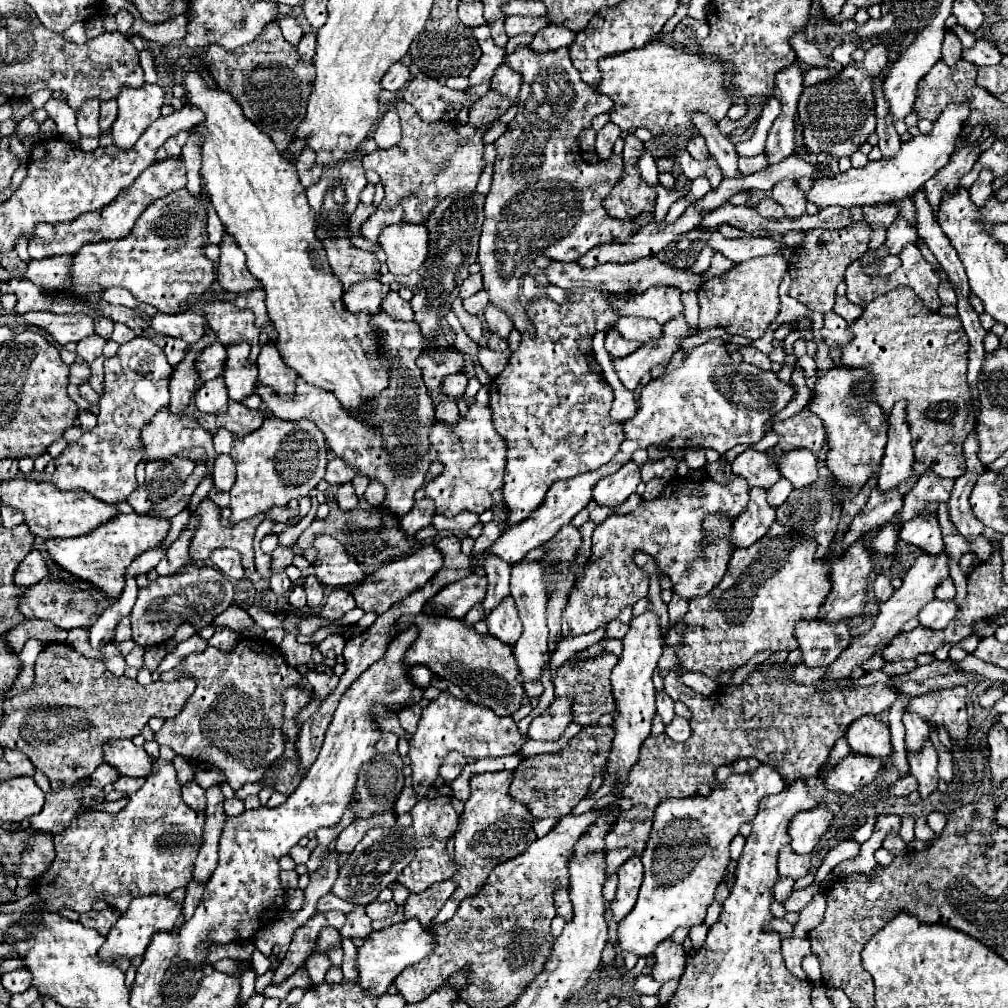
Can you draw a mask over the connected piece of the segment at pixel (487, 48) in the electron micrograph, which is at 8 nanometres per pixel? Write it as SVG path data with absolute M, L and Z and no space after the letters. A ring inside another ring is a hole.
M487 24L485 26L479 26L479 28L473 28L473 32L475 32L475 38L477 38L481 50L483 50L483 56L479 58L479 64L475 66L475 70L471 72L471 78L469 78L471 84L475 86L475 84L479 84L483 80L493 78L495 70L503 64L505 48L501 48L501 46L497 46L493 42L491 30L489 30Z

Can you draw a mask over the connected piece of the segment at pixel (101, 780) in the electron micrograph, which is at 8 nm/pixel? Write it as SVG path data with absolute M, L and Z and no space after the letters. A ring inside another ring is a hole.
M101 764L91 776L89 776L89 784L95 788L103 788L107 784L113 784L119 778L119 774L113 768L107 768L107 764Z

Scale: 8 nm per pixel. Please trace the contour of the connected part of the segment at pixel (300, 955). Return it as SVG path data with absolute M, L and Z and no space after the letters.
M329 911L326 913L317 912L311 920L307 920L305 926L297 928L291 940L291 946L281 960L279 968L273 972L273 982L271 984L281 984L285 978L289 978L297 968L309 958L309 954L317 948L317 938L319 932L327 926L341 930L345 924L345 914L341 911Z

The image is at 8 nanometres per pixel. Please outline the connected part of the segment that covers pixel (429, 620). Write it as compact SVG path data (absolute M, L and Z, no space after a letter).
M417 614L413 618L403 618L397 626L397 632L403 632L415 624L419 628L419 638L413 642L411 650L407 650L405 662L409 666L427 666L437 676L445 676L445 680L459 686L469 702L491 708L497 716L513 716L525 698L525 688L519 684L519 666L513 656L513 648L503 644L491 634L477 634L463 620L447 618L447 616L427 616Z

